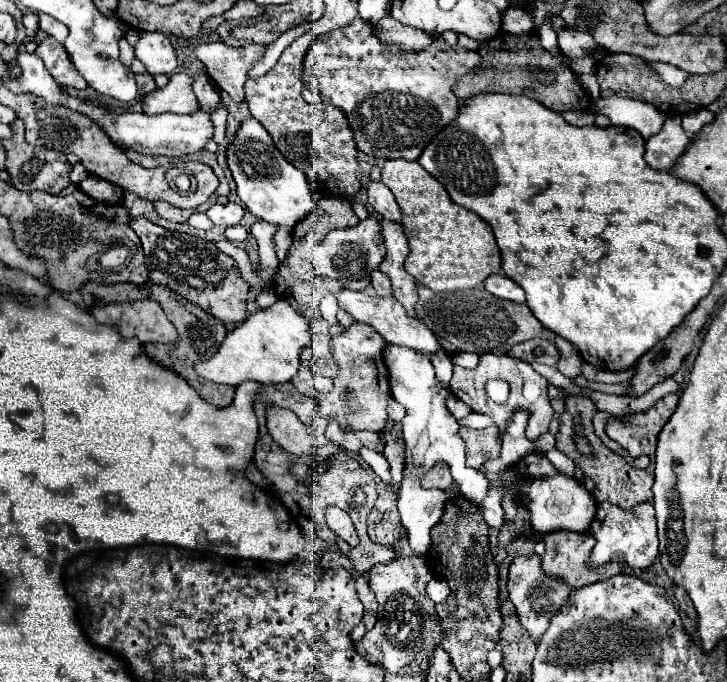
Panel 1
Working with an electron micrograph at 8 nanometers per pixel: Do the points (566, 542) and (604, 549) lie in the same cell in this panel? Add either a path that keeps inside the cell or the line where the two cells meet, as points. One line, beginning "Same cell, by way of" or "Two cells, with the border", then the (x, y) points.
Two cells, with the border (588, 531), (596, 540), (596, 544), (587, 560), (587, 566), (590, 569), (594, 570), (600, 567), (600, 565), (612, 561), (625, 563), (627, 566)

